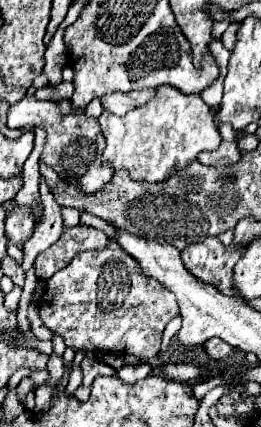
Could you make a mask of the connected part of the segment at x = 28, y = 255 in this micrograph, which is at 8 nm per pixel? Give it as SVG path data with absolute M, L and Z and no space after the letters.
M42 178L40 182L40 202L42 202L42 220L34 226L34 234L32 238L24 244L22 252L24 252L24 260L20 262L20 266L24 268L24 272L28 272L34 264L34 258L44 252L48 246L52 246L60 234L62 234L62 216L60 216L60 206L56 204L46 180Z

